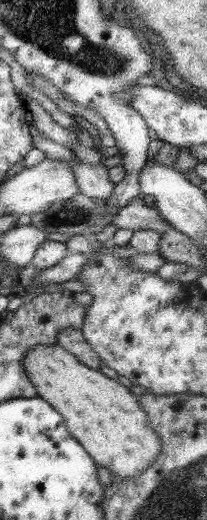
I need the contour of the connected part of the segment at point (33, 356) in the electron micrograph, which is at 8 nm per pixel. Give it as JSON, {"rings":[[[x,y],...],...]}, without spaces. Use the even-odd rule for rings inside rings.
{"rings":[[[59,329],[55,344],[27,350],[22,364],[35,394],[61,415],[69,434],[96,466],[105,467],[113,476],[131,479],[159,453],[159,438],[139,408],[137,397],[100,373],[100,358],[80,330]]]}

